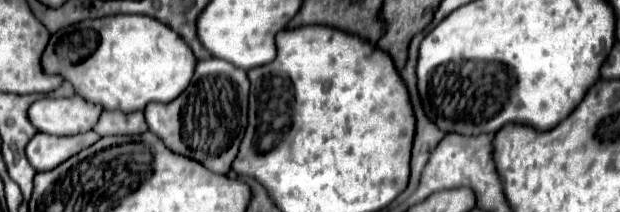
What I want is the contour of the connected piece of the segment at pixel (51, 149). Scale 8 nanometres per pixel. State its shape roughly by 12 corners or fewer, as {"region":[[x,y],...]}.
{"region":[[94,131],[78,137],[36,133],[26,159],[36,171],[50,171],[98,141]]}

